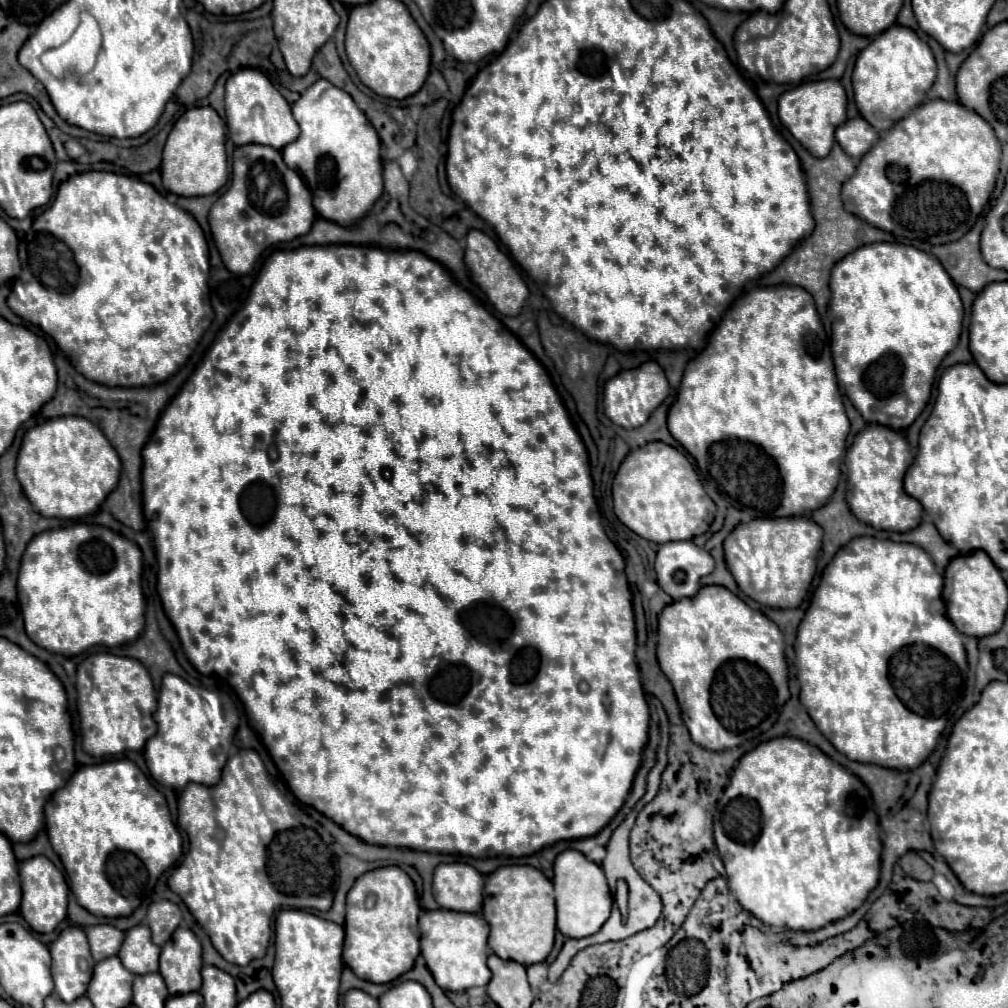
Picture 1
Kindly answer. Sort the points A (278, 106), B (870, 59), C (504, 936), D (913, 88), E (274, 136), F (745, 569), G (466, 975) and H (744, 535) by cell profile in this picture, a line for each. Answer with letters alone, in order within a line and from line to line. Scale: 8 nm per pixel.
A E
B D
C
F H
G

